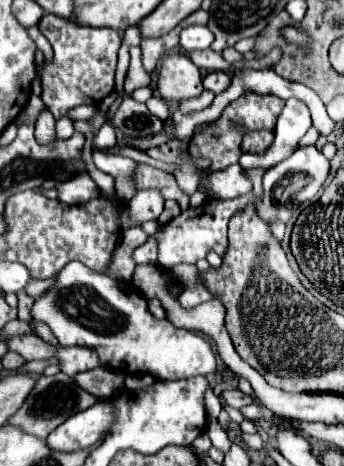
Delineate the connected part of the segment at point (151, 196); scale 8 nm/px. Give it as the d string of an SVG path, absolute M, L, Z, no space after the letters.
M146 188L140 190L126 206L128 214L132 220L136 220L136 224L142 224L146 220L156 220L162 210L164 210L164 198L160 194L158 188Z

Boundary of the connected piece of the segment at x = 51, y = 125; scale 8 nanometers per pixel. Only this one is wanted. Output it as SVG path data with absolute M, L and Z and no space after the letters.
M44 108L37 116L34 126L36 140L44 142L44 144L48 144L50 140L54 140L54 134L56 134L55 125L56 119L51 112L48 112L48 109Z

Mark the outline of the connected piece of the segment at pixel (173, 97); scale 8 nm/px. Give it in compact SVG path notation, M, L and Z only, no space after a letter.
M170 52L162 58L156 96L168 102L180 102L200 96L202 90L202 74L184 52Z

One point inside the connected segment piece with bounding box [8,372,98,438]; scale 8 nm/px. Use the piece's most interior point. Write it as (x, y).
(55, 398)

